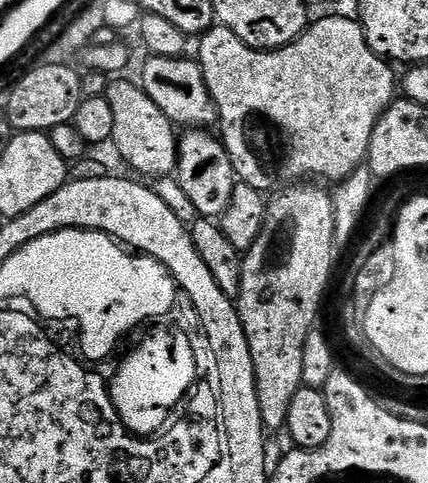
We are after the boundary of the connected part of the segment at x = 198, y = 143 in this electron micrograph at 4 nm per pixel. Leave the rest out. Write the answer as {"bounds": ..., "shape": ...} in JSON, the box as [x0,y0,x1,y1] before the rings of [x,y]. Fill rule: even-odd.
{"bounds":[175,128,239,220],"shape":[[[189,128],[180,135],[175,179],[184,195],[194,204],[195,212],[200,217],[217,220],[227,208],[227,204],[231,204],[231,196],[239,179],[227,148],[209,133],[205,128]]]}

